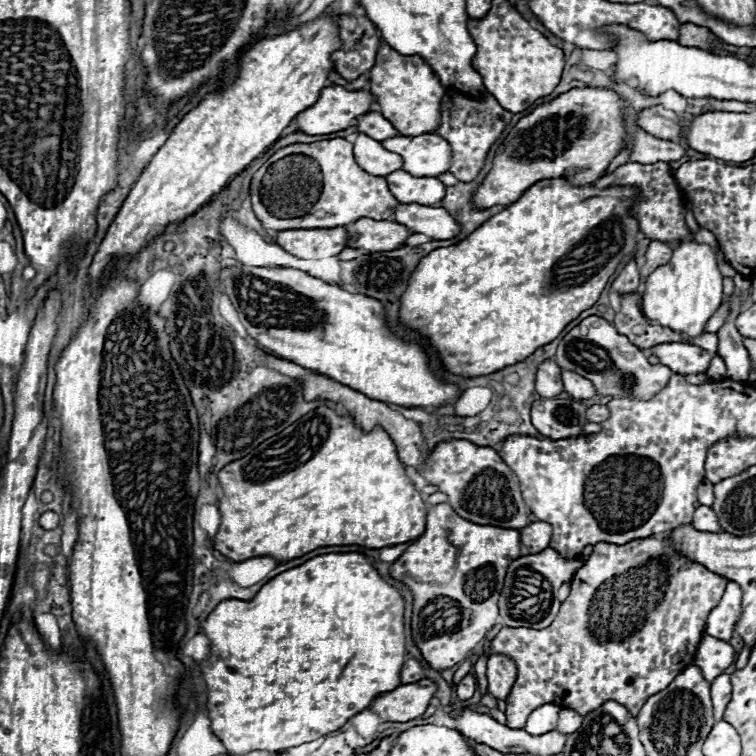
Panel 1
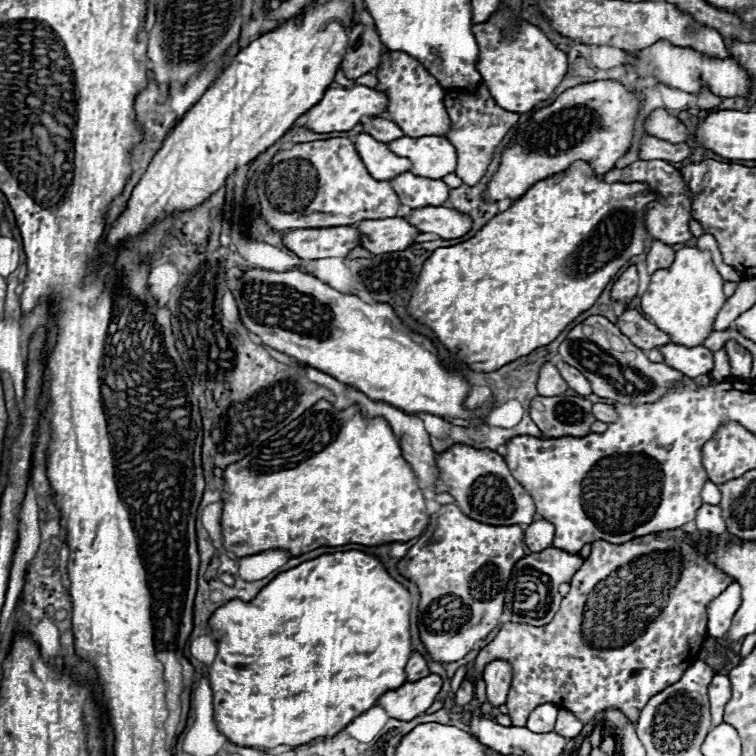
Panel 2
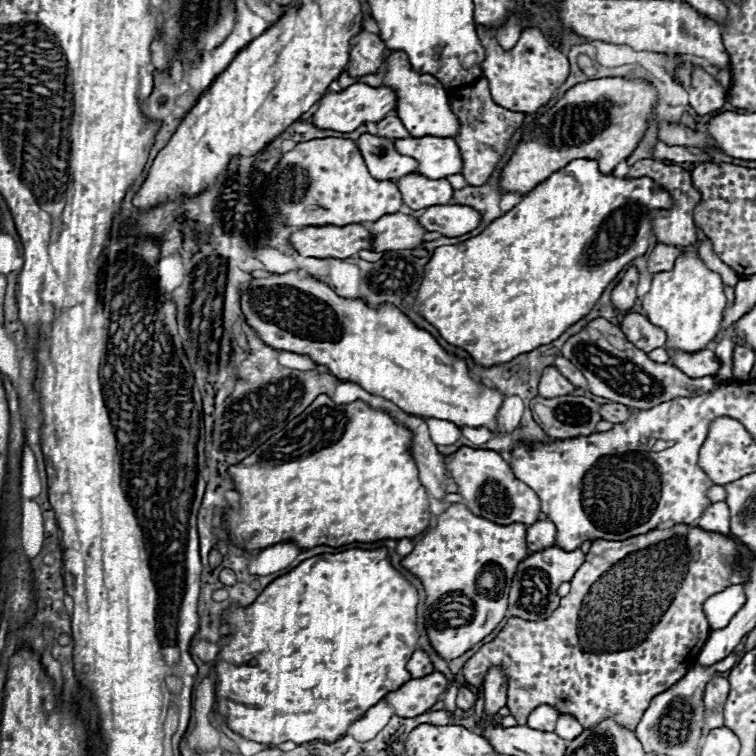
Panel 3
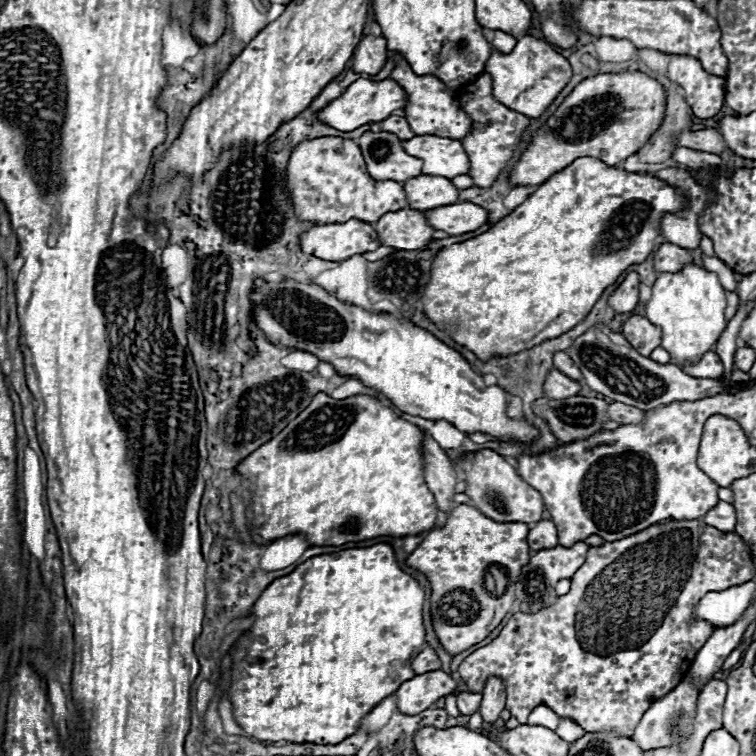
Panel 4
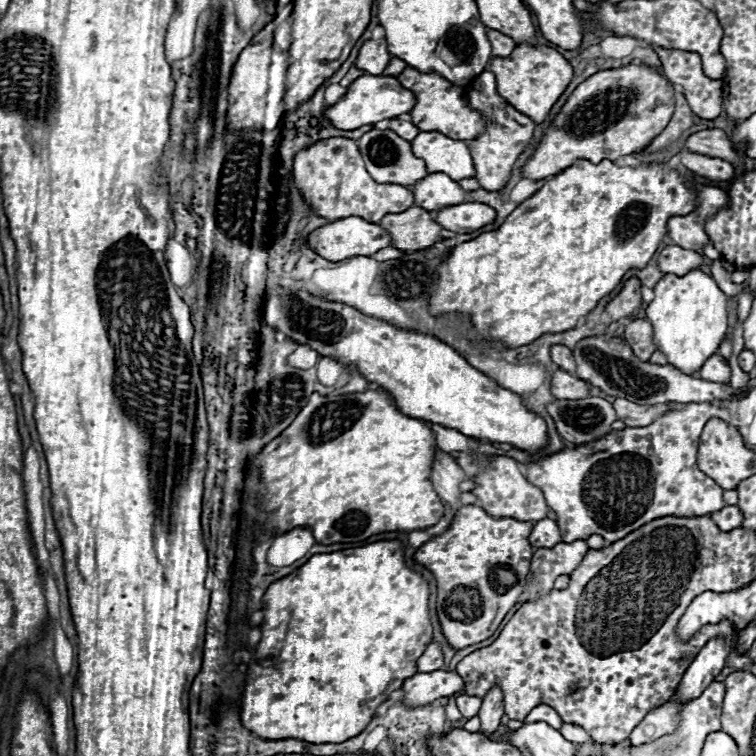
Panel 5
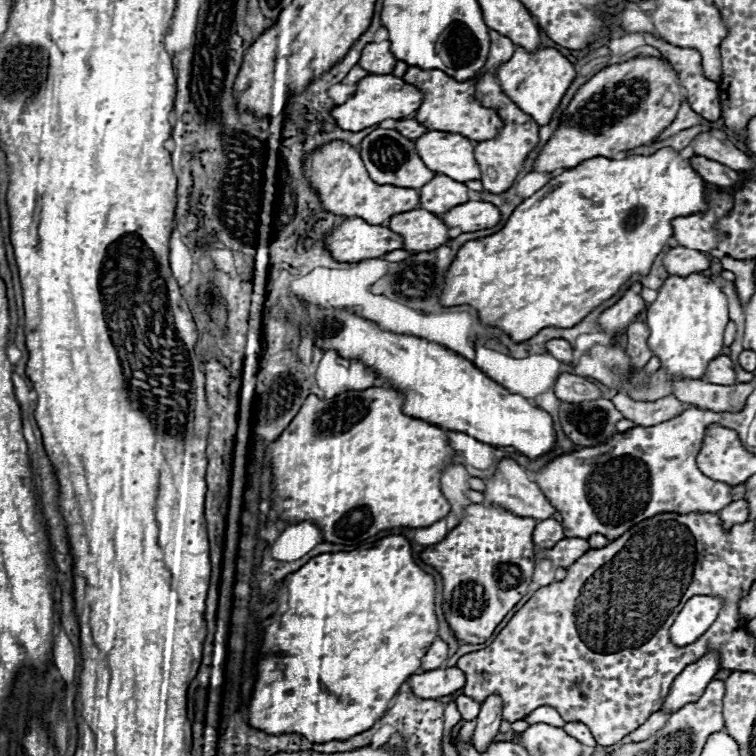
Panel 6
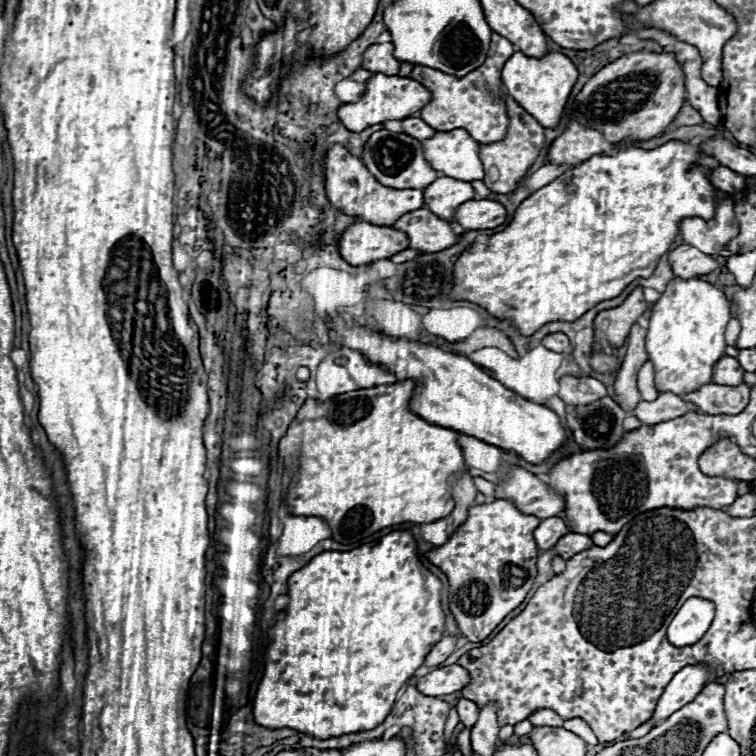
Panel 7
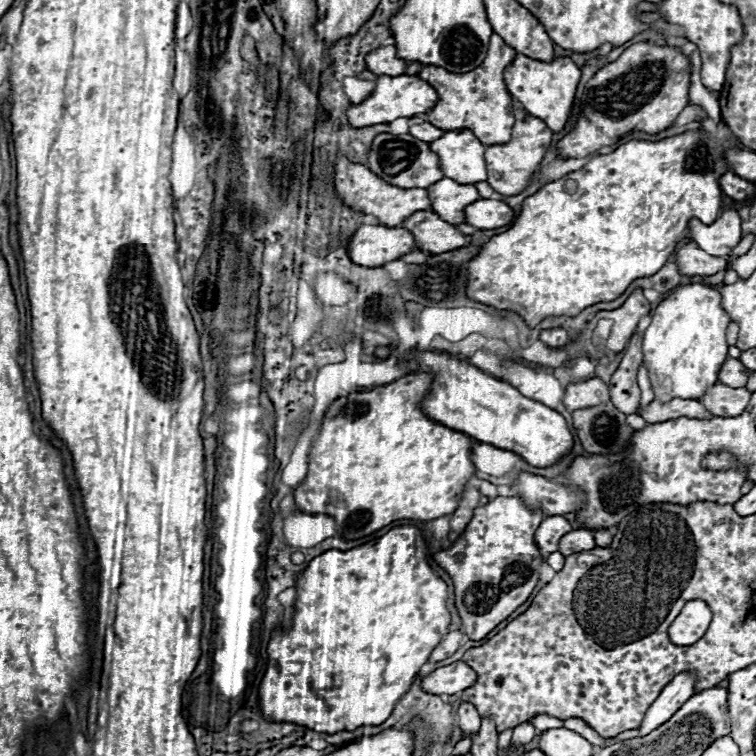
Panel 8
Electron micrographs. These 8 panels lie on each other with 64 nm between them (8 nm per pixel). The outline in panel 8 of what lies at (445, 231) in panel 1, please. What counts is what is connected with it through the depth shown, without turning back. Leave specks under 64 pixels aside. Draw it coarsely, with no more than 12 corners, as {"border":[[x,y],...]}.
{"border":[[480,198],[464,208],[468,226],[494,230],[514,212],[502,200]]}

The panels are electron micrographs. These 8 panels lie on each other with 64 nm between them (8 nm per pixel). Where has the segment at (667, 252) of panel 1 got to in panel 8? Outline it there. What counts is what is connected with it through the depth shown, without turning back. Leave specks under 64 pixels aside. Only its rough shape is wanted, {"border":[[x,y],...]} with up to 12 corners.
{"border":[[694,242],[676,256],[682,276],[712,276],[728,268],[728,260],[704,254]]}

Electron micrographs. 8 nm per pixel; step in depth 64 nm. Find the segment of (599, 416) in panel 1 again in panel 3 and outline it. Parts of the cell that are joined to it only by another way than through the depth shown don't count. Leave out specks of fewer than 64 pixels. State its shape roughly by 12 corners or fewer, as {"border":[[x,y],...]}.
{"border":[[602,404],[602,420],[620,424],[630,416],[626,406]]}

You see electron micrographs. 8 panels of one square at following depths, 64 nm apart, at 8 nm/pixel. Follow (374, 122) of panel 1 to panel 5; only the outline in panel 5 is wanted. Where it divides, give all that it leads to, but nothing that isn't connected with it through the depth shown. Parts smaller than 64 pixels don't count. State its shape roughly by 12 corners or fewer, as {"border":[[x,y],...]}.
{"border":[[390,118],[388,128],[404,140],[420,134],[412,122]]}

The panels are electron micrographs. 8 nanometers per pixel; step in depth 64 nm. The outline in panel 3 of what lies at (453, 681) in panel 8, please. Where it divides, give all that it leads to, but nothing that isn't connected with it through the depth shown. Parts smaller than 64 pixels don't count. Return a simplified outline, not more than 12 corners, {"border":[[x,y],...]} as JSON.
{"border":[[432,672],[408,680],[386,702],[400,718],[428,712],[448,682]]}

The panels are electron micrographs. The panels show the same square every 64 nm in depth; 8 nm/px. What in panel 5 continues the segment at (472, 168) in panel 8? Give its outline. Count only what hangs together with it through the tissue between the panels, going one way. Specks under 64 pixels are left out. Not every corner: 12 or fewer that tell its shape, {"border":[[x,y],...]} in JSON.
{"border":[[420,132],[412,152],[430,174],[474,178],[464,140]]}

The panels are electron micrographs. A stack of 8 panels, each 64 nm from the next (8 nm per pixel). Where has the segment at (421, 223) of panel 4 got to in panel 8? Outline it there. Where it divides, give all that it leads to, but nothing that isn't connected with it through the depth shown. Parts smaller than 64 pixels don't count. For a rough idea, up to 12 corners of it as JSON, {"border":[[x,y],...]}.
{"border":[[430,210],[400,224],[422,252],[442,254],[470,242]]}

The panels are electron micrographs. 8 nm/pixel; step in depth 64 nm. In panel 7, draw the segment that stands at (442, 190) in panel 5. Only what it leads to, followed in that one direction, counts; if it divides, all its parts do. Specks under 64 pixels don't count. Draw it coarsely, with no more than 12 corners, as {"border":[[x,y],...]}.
{"border":[[440,176],[424,188],[424,206],[452,220],[474,198],[470,182]]}

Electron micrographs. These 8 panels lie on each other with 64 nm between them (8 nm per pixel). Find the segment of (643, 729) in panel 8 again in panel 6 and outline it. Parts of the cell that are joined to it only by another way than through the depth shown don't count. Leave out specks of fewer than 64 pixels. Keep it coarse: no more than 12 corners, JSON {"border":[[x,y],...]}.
{"border":[[706,652],[676,678],[662,710],[696,702],[720,670],[720,654]]}

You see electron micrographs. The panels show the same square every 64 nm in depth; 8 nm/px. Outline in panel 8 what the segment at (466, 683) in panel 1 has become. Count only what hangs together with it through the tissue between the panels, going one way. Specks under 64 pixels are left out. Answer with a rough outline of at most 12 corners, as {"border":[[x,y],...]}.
{"border":[[470,702],[458,706],[458,726],[466,734],[480,728],[480,714]]}

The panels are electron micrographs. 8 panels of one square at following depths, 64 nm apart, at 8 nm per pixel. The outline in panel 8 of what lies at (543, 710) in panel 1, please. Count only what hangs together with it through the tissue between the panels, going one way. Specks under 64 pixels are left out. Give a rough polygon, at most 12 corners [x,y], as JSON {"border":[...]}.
{"border":[[538,714],[530,720],[534,728],[550,730],[562,726],[562,720],[550,714]]}

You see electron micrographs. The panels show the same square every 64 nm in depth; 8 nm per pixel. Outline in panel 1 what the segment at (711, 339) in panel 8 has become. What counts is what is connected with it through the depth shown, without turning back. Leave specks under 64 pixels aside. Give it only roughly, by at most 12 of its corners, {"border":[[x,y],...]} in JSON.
{"border":[[682,240],[646,280],[642,310],[696,338],[722,304],[708,244]]}

